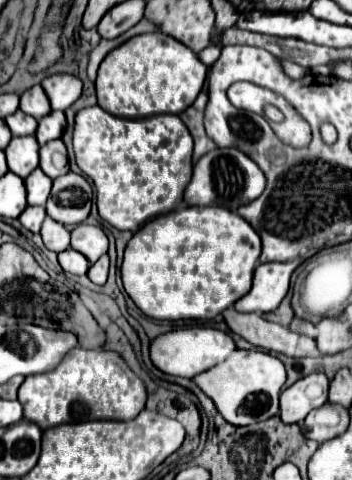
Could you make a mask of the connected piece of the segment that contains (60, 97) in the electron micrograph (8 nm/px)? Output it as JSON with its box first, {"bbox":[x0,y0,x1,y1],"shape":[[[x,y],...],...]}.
{"bbox":[41,75,83,111],"shape":[[[49,75],[41,81],[53,111],[69,109],[81,95],[83,83],[73,75]]]}

